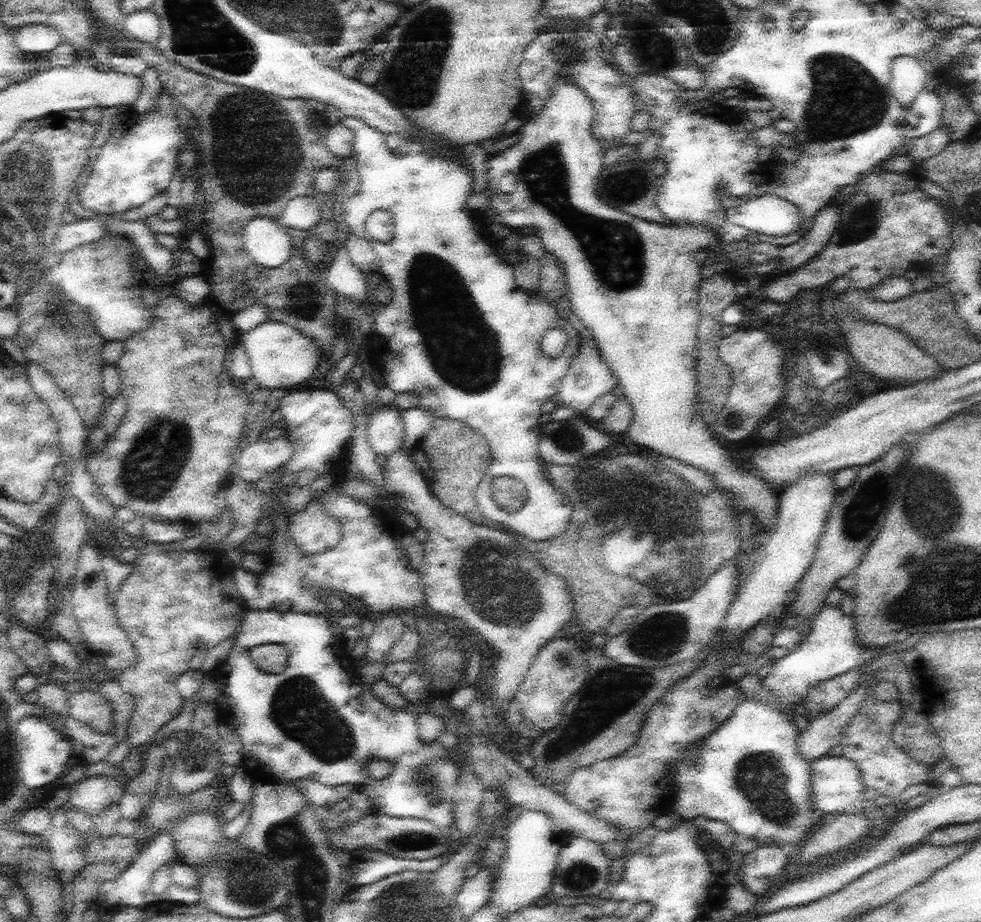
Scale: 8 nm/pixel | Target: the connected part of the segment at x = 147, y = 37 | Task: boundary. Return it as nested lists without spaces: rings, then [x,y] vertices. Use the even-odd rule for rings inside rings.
[[[152,7],[128,15],[124,18],[123,25],[129,38],[139,40],[142,44],[151,44],[151,46],[157,46],[159,43],[161,22]]]

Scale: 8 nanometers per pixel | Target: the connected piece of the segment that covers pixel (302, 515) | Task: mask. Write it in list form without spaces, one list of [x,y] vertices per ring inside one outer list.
[[[315,496],[302,512],[288,515],[289,535],[306,554],[324,553],[336,548],[342,538],[342,525],[330,516]]]

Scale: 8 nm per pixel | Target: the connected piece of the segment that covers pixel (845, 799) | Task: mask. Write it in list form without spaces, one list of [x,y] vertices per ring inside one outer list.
[[[844,756],[819,758],[811,764],[810,778],[813,787],[812,810],[817,815],[818,823],[827,820],[831,816],[844,813],[848,807],[852,807],[858,797],[865,793],[866,789],[862,778],[860,778],[860,770],[858,770],[856,762],[852,762]]]

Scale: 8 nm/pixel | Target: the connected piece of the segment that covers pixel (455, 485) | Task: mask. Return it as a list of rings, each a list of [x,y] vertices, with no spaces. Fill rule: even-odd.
[[[435,418],[430,432],[411,451],[417,465],[431,482],[434,494],[446,508],[463,514],[472,522],[484,524],[476,493],[482,477],[491,465],[491,450],[485,436],[455,418]]]

